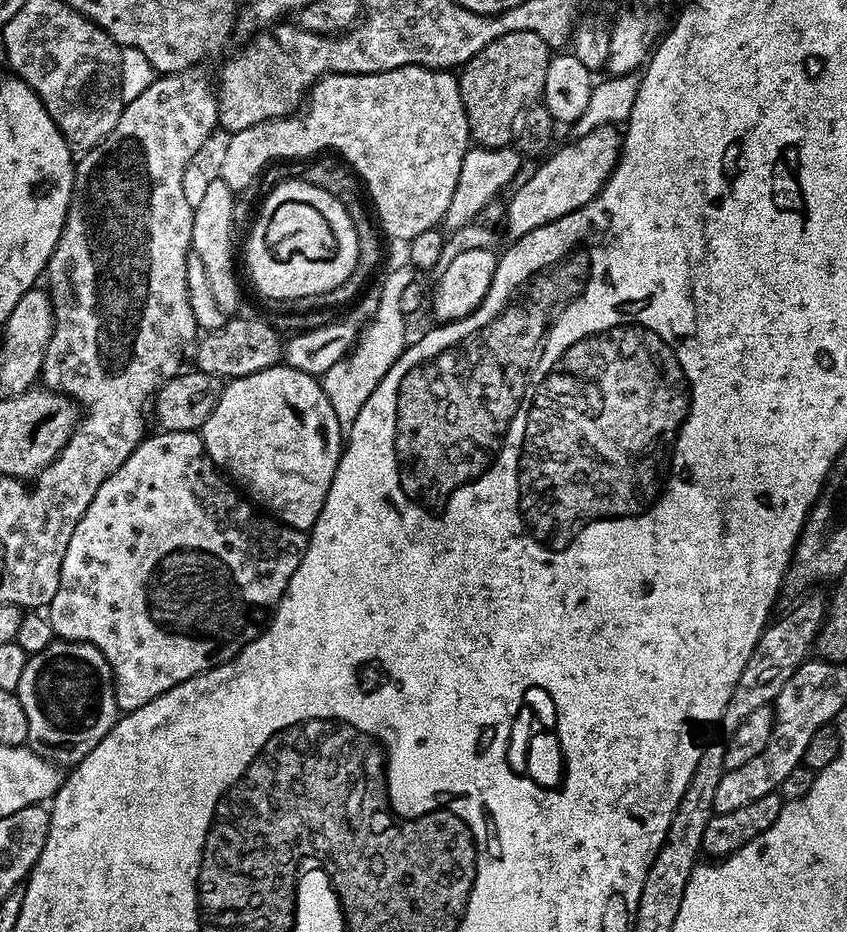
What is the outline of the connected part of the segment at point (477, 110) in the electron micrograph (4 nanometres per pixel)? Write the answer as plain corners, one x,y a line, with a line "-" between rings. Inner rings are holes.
506,34
486,46
459,69
462,106
466,110
469,137
482,148
506,148
513,143
514,129
529,105
539,101
546,86
550,49
538,34

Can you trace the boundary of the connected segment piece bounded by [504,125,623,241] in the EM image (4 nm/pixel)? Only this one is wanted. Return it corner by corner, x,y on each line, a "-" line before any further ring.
615,125
598,127
576,141
557,148
544,160
534,174
515,192
504,212
508,238
524,237
538,226
548,225
592,201
608,181
619,163
623,135

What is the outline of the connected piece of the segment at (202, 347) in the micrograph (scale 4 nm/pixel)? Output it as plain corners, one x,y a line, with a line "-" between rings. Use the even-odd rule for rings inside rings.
239,316
225,319
217,332
209,332
199,337
194,348
195,367
199,371
221,378
235,378
275,368
281,363
282,336
279,336
264,320
251,320
248,316

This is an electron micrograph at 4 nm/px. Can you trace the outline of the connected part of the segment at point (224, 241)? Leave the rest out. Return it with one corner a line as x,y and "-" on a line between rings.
212,178
206,186
206,195
192,213
191,251
202,258
206,279
210,281
210,294
214,294
214,302
218,302
225,314
235,313
240,304
240,284
236,281
236,264
232,261
232,219
236,216
236,200
226,182

